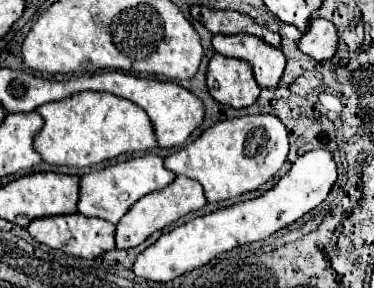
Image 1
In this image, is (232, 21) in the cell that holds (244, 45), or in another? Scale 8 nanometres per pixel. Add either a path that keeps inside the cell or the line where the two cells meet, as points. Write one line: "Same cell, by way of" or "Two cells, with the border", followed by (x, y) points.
Two cells, with the border (214, 35), (253, 35), (257, 38), (260, 38), (263, 42), (266, 42), (267, 44), (274, 46), (275, 48), (281, 49)

